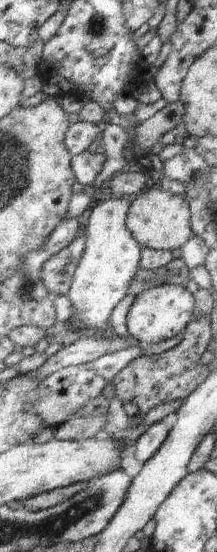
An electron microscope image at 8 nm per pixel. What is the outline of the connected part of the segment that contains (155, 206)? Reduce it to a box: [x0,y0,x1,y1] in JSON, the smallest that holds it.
[128,188,196,251]

